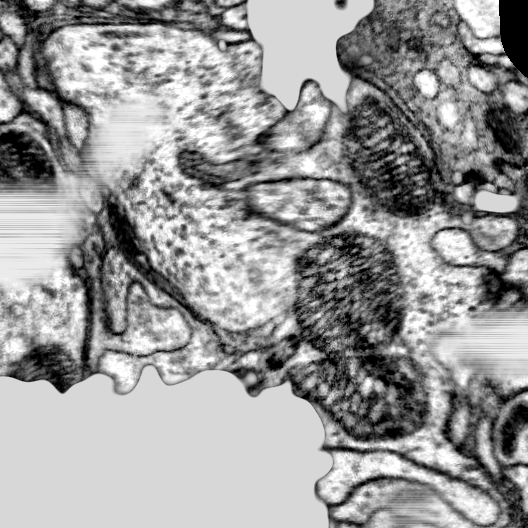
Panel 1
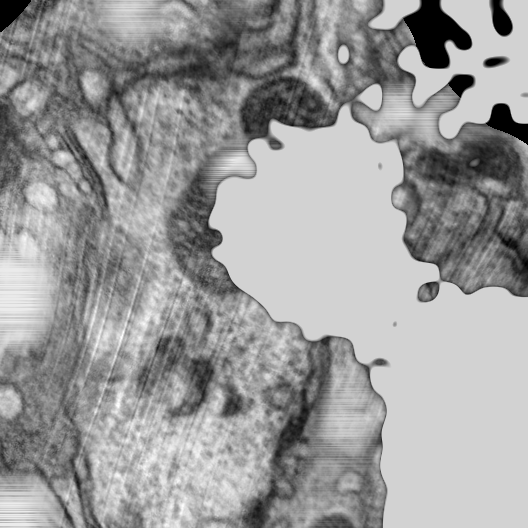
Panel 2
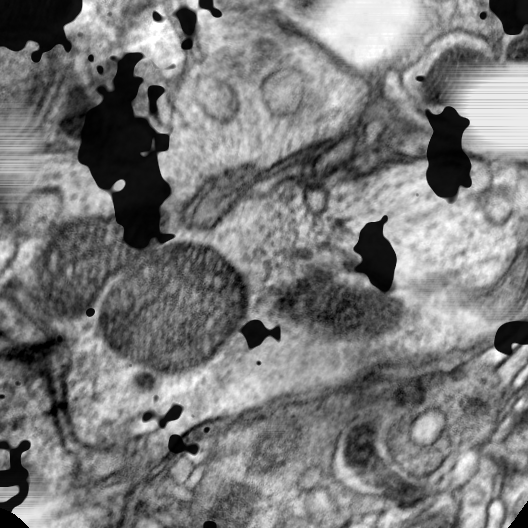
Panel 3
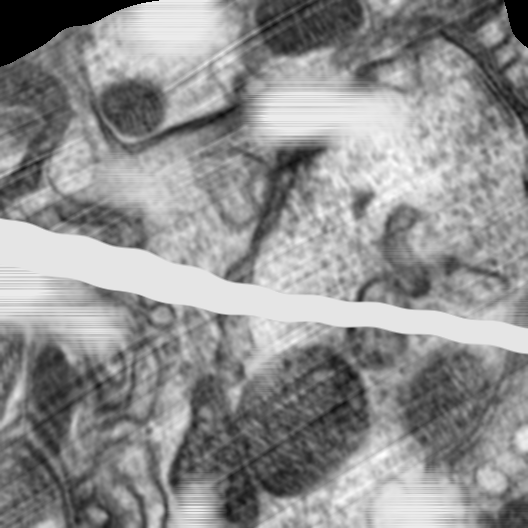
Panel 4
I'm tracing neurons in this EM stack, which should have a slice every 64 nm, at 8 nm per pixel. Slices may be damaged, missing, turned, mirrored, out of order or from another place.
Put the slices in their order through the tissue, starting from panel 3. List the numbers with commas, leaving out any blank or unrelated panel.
3, 2, 4, 1

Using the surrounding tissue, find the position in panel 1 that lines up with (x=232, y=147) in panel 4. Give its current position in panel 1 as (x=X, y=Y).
(x=119, y=308)

